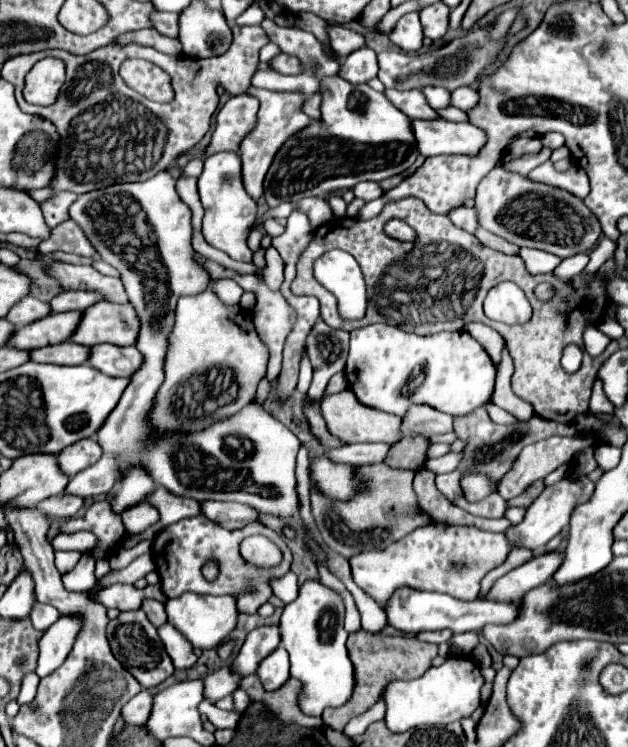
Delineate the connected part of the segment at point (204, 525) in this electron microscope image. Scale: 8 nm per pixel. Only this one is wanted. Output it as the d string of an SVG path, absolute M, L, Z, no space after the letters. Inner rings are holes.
M195 516L195 518L187 518L181 520L177 524L171 524L169 528L165 528L163 532L157 534L155 542L153 542L153 560L157 564L159 570L159 578L161 578L161 588L165 592L167 598L177 598L183 592L201 592L201 594L235 594L237 596L237 610L243 614L255 614L259 610L259 606L263 606L273 590L269 586L269 582L273 578L281 578L289 572L293 556L291 550L287 548L287 544L281 540L281 536L277 532L273 532L271 528L263 526L263 524L249 524L241 530L225 530L219 524L213 524L209 518L205 516ZM253 534L263 534L269 540L273 540L281 552L283 552L283 562L276 567L261 569L253 566L249 568L249 564L245 564L245 560L239 554L239 544L243 538L253 536ZM209 558L217 558L219 560L219 576L215 582L207 582L201 574L201 566L209 560ZM253 584L253 592L245 592L243 588Z

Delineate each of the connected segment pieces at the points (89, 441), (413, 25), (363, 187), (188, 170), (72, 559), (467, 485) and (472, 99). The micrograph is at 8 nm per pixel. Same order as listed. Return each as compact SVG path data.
M85 438L79 440L77 444L71 444L57 456L57 464L65 476L75 476L77 472L93 466L101 458L101 446L97 444L95 438Z
M419 12L405 14L397 22L395 30L389 34L389 40L407 52L417 52L423 46L423 28L419 22Z
M361 182L353 188L353 192L355 192L357 198L363 198L365 202L369 202L373 198L379 198L383 194L381 184L377 184L377 182Z
M193 158L183 170L181 176L191 176L191 178L199 178L203 172L203 160L201 158Z
M69 550L69 552L55 552L55 566L61 574L65 572L71 572L75 568L75 564L79 562L81 558L81 552L77 550Z
M463 472L461 486L463 486L463 494L469 502L483 500L485 496L489 496L491 492L497 490L497 482L493 482L489 476L477 474L477 472Z
M467 86L467 88L459 88L453 92L453 106L461 108L461 110L471 110L477 106L477 86Z

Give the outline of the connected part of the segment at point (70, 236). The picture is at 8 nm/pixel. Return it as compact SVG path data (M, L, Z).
M67 220L63 224L59 224L57 228L51 230L49 240L39 244L39 252L41 254L49 254L49 252L73 252L79 256L97 256L97 250L93 248L93 244L89 244L85 232L81 232L79 224L73 220Z

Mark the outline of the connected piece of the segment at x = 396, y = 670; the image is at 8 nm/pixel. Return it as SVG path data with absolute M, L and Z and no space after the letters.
M355 632L349 634L349 656L355 668L355 690L353 696L341 708L327 708L322 714L323 725L337 731L343 731L353 716L361 714L375 704L383 688L395 680L413 680L427 672L431 660L437 656L437 644L421 642L415 636L385 636L385 634L369 634L369 632Z

